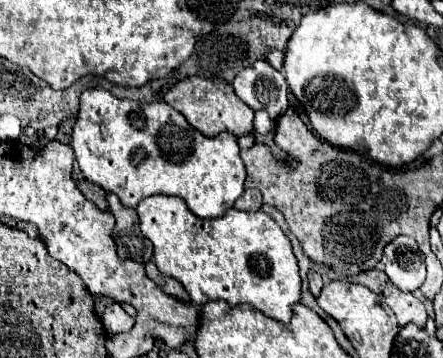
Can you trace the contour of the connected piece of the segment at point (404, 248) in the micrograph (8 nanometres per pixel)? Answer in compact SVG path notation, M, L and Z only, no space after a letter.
M397 235L389 241L383 249L381 265L401 291L417 291L425 281L425 257L413 237Z

